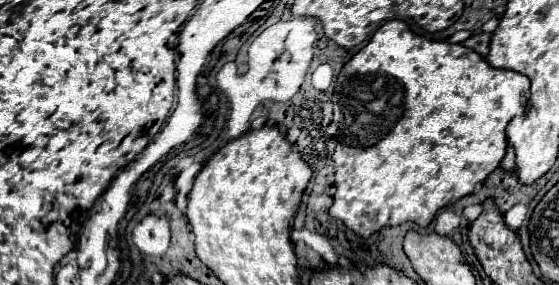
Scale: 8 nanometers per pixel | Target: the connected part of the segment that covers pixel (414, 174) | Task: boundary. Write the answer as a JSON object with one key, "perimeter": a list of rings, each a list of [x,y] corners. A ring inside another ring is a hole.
{"perimeter":[[[402,20],[384,22],[374,32],[370,42],[342,66],[334,92],[332,92],[334,122],[338,126],[338,132],[336,132],[336,152],[332,156],[334,168],[336,168],[336,194],[334,194],[334,204],[330,208],[330,216],[342,220],[350,230],[354,230],[362,238],[368,238],[370,234],[382,230],[384,226],[394,226],[394,224],[402,224],[408,220],[426,228],[434,220],[434,216],[440,208],[474,192],[474,186],[498,168],[500,160],[506,154],[506,146],[508,146],[506,126],[514,116],[518,116],[526,110],[528,98],[530,98],[528,90],[530,90],[530,80],[524,78],[524,74],[518,74],[512,70],[496,70],[478,52],[474,52],[462,44],[450,44],[450,42],[440,42],[440,40],[430,40],[430,38],[418,36]]]}

